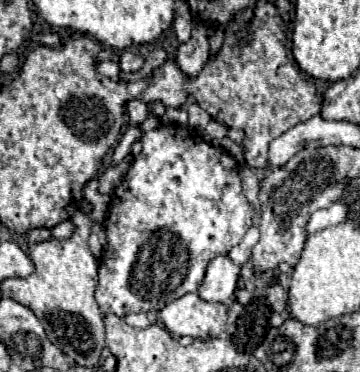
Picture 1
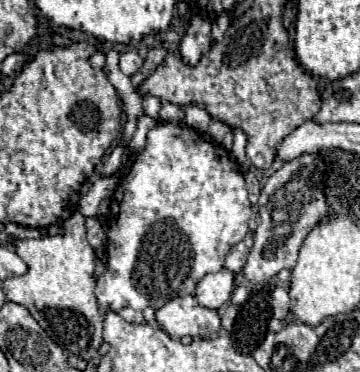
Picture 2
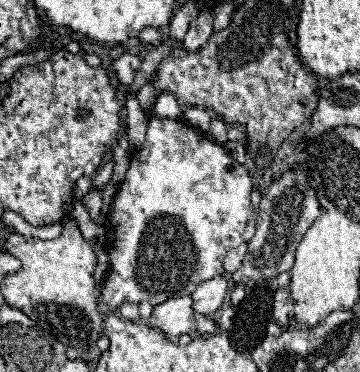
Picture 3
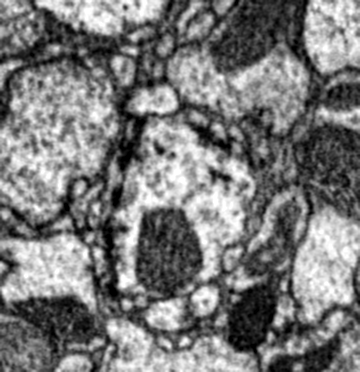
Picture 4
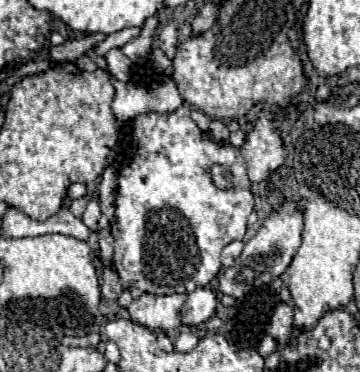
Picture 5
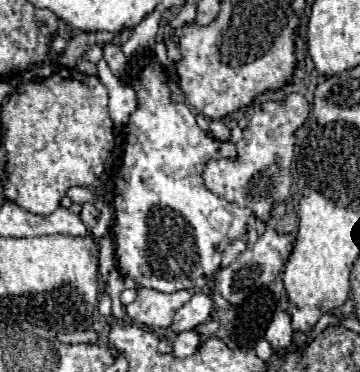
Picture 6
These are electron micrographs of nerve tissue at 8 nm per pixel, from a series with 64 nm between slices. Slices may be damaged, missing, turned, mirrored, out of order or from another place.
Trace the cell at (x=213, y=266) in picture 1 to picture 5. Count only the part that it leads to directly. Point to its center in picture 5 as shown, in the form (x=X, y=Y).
(x=202, y=303)

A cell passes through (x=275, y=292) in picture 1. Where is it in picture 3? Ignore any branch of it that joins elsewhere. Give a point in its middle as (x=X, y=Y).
(x=283, y=309)

